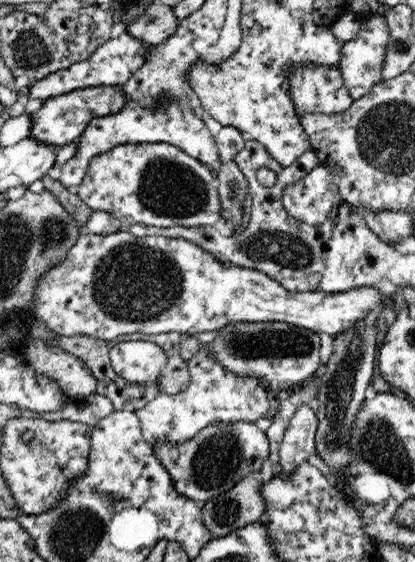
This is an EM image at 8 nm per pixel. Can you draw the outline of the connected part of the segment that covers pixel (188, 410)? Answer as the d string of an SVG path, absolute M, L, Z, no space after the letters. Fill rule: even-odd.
M202 350L197 351L188 366L191 382L186 391L170 395L164 390L159 390L153 401L135 411L141 423L143 438L148 443L154 443L156 439L182 443L186 439L192 439L200 429L208 427L214 421L256 422L268 413L270 405L266 395L267 389L260 384L260 380L236 376Z

